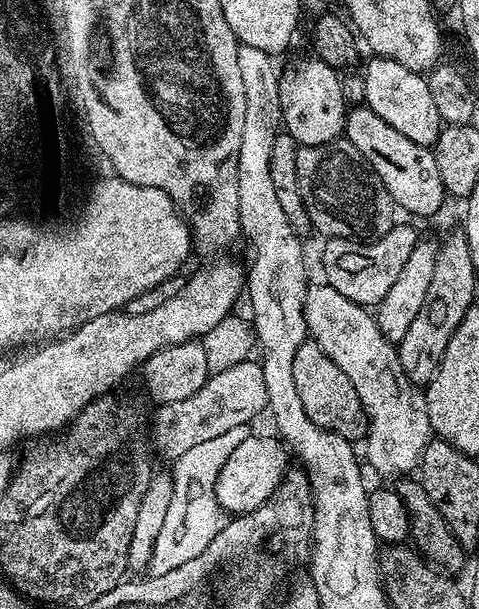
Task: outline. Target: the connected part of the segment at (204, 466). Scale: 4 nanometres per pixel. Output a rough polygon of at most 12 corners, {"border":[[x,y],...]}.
{"border":[[245,427],[172,464],[173,497],[150,570],[199,557],[226,528],[214,495]]}

